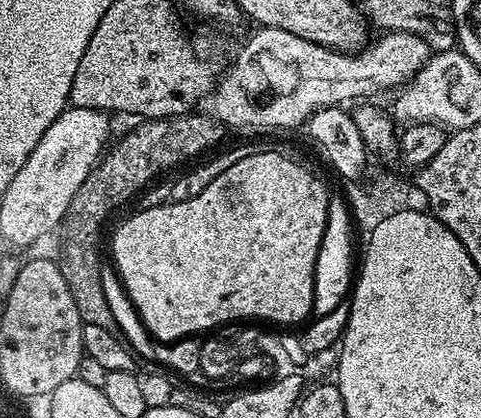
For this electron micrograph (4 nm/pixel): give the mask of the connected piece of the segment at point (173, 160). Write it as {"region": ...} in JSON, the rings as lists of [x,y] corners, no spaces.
{"region":[[[190,111],[178,117],[145,119],[137,123],[117,146],[114,144],[87,175],[83,187],[79,187],[71,199],[71,207],[65,212],[65,254],[59,257],[63,279],[67,279],[71,299],[75,299],[75,307],[79,307],[84,324],[103,327],[103,331],[116,334],[122,332],[101,282],[101,257],[97,254],[101,249],[101,224],[108,219],[109,212],[127,204],[145,184],[156,182],[164,169],[173,169],[219,144],[225,133],[226,126],[201,111]]]}

